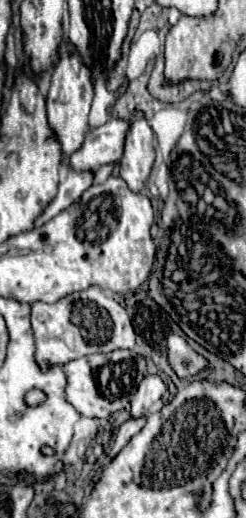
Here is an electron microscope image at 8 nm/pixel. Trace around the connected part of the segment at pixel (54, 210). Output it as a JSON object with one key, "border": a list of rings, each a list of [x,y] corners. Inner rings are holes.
{"border":[[[68,171],[66,177],[58,185],[56,199],[52,199],[52,203],[46,207],[46,211],[38,217],[36,227],[44,225],[46,221],[50,221],[50,217],[58,215],[62,209],[66,209],[74,201],[78,201],[78,197],[92,185],[92,179],[94,179],[94,171]]]}

